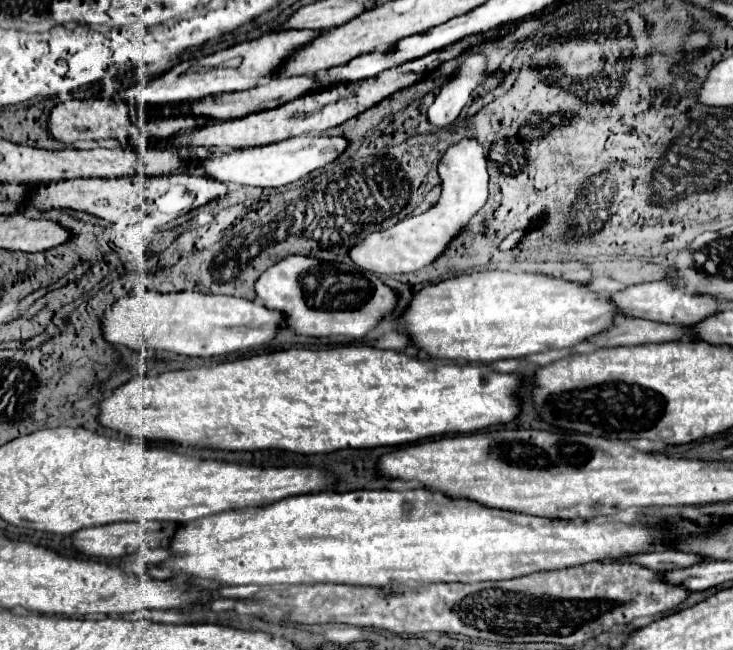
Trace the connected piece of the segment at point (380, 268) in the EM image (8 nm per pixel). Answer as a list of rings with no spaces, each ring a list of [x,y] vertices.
[[[461,140],[451,146],[443,160],[439,162],[441,176],[441,198],[439,202],[419,216],[405,218],[403,222],[369,234],[361,244],[357,244],[349,256],[351,260],[375,274],[409,274],[437,262],[449,248],[449,244],[469,226],[469,220],[487,204],[487,162],[483,156],[483,146],[477,140]]]

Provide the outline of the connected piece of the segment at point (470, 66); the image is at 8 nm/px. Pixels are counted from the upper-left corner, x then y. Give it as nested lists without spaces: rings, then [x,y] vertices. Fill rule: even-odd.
[[[469,54],[465,64],[457,70],[453,78],[449,78],[443,86],[431,108],[427,110],[427,118],[435,128],[451,126],[463,106],[469,102],[471,92],[487,78],[485,58],[481,54]]]

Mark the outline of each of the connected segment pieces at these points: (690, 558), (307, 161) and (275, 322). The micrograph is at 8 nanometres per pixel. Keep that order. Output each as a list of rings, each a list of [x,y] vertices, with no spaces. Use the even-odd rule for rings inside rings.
[[[665,550],[665,552],[653,552],[649,556],[637,556],[637,560],[623,560],[623,562],[637,562],[647,568],[657,568],[661,572],[677,570],[677,568],[689,568],[701,562],[711,562],[705,556],[689,554],[689,552],[679,552],[679,550]]]
[[[295,136],[285,142],[267,144],[261,148],[243,148],[243,150],[229,150],[221,152],[219,148],[211,148],[207,158],[199,160],[195,166],[201,166],[207,176],[219,182],[233,182],[233,184],[247,184],[259,188],[277,188],[297,182],[309,176],[315,170],[325,168],[327,164],[335,162],[349,146],[347,138],[341,136]]]
[[[199,292],[129,294],[115,302],[103,318],[103,334],[111,344],[201,358],[225,356],[233,352],[247,354],[275,340],[285,326],[287,316],[283,312],[269,310],[259,302]]]

